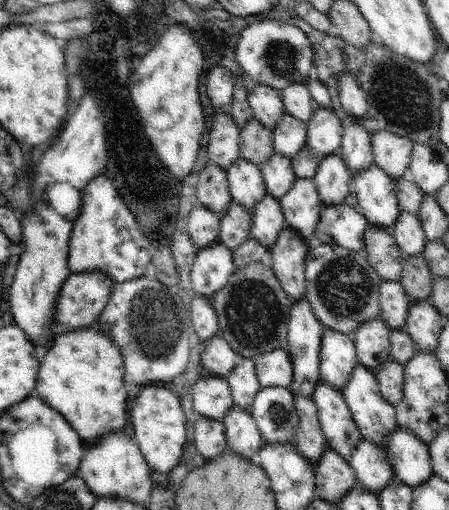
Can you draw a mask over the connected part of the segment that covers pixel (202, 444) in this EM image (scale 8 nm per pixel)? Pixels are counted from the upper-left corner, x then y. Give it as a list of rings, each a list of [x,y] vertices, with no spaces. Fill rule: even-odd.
[[[200,416],[194,425],[194,445],[196,453],[204,461],[212,461],[222,454],[227,448],[228,443],[225,435],[225,425],[214,419]]]

